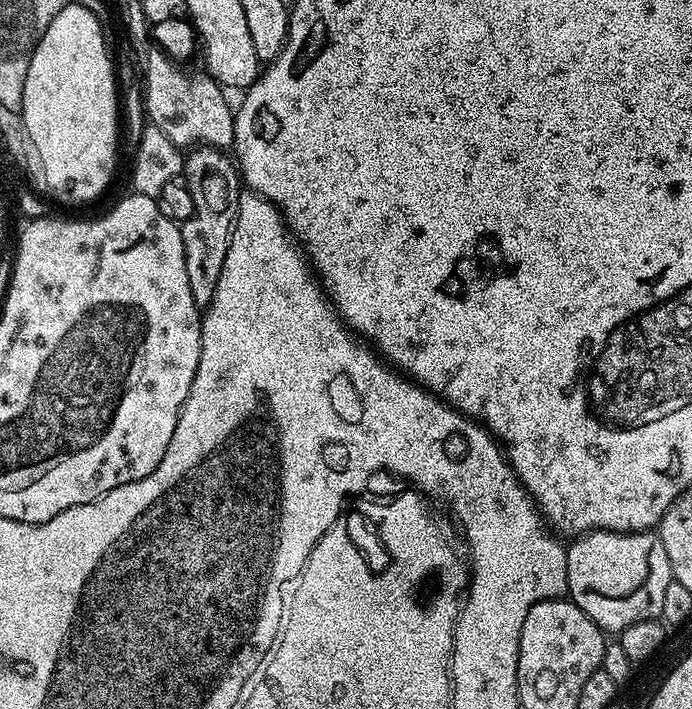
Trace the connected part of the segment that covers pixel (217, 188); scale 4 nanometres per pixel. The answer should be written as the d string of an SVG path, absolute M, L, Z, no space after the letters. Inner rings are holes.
M192 150L187 156L186 179L190 198L194 198L194 214L192 219L180 225L180 233L186 254L186 274L190 277L190 294L197 308L204 310L212 303L218 277L222 274L222 262L226 262L232 227L236 225L242 181L237 165L227 151Z

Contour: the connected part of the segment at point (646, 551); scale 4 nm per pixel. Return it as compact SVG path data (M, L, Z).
M593 530L575 537L573 544L567 545L566 562L567 595L573 604L579 606L598 627L608 634L618 634L634 622L655 620L660 616L662 602L666 595L666 586L670 586L672 567L670 558L666 558L666 546L662 546L655 531L646 532L606 532Z

